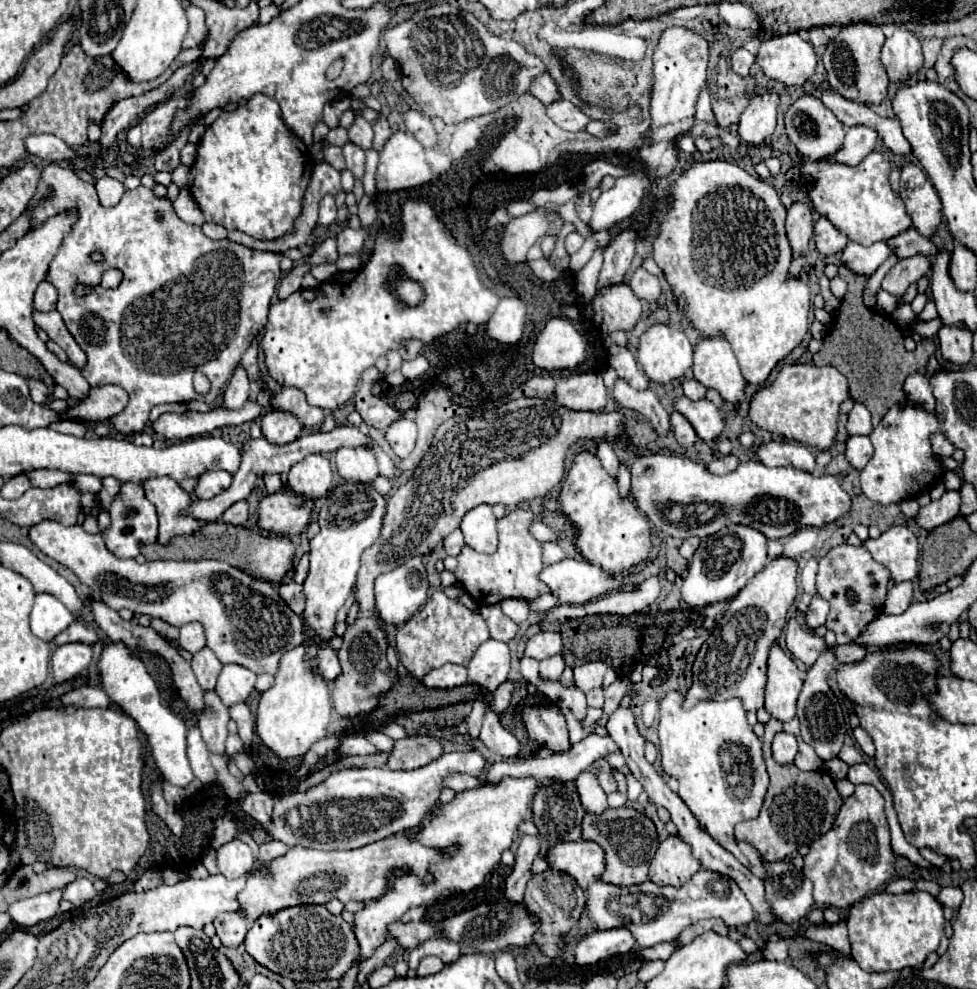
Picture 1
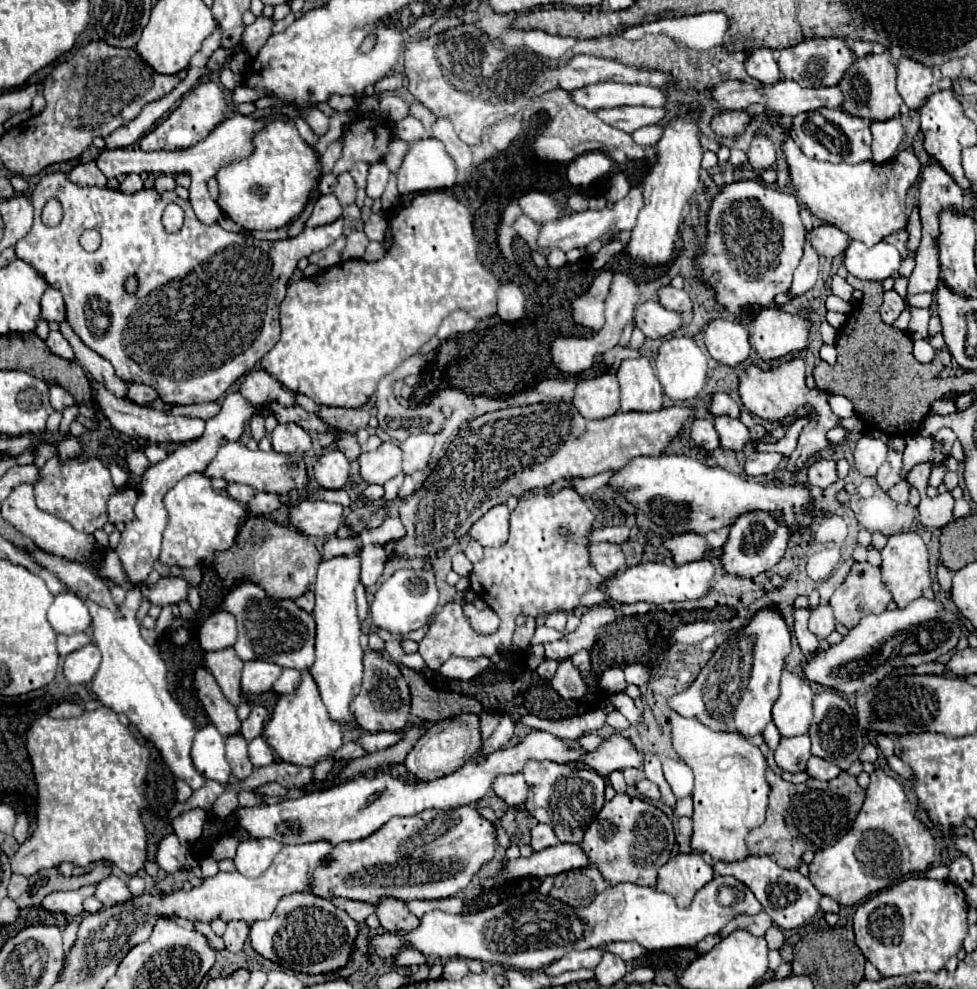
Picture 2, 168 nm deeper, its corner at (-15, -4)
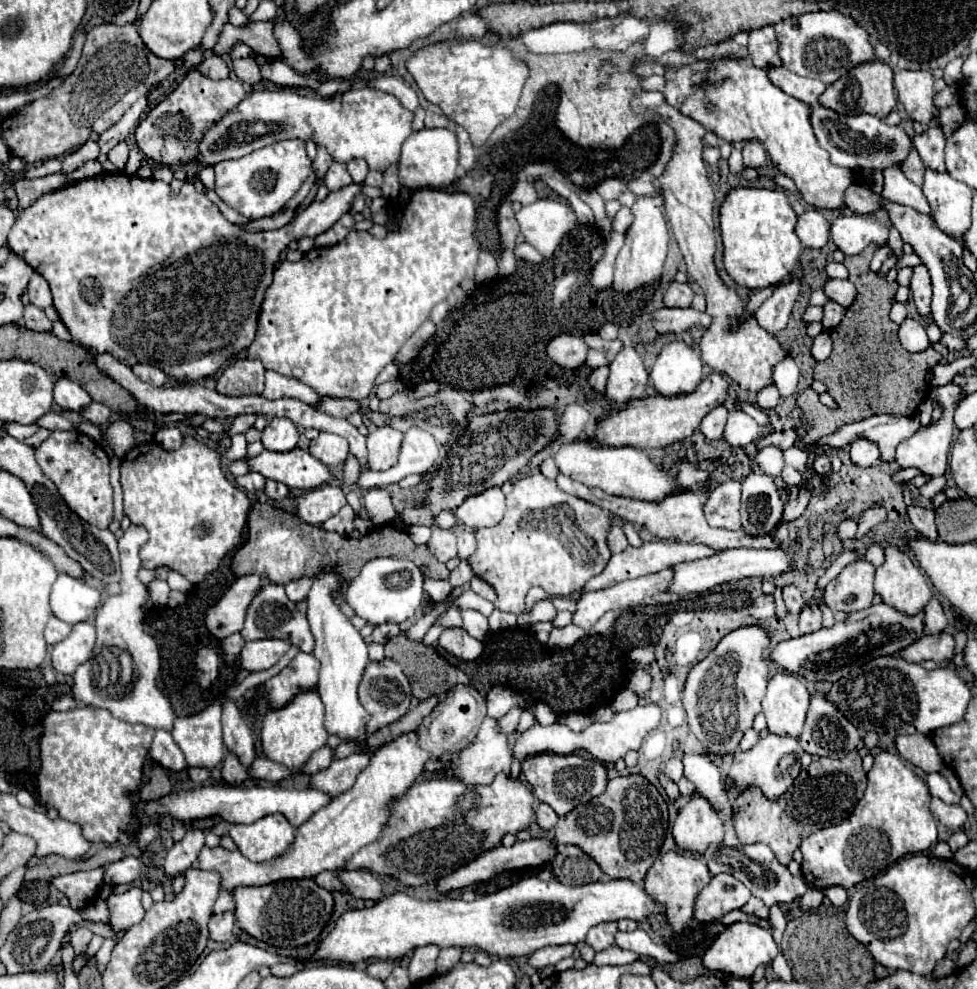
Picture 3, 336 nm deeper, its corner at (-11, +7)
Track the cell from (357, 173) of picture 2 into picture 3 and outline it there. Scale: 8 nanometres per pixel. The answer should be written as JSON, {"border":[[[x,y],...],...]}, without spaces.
{"border":[[[353,159],[353,161],[349,161],[347,163],[347,169],[349,169],[349,173],[351,173],[351,177],[353,177],[355,183],[363,183],[365,181],[365,175],[369,171],[365,159]]]}

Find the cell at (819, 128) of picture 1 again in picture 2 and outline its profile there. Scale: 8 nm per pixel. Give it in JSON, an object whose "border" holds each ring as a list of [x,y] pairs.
{"border":[[[819,108],[807,114],[799,114],[793,118],[793,138],[799,142],[799,148],[815,160],[825,162],[847,162],[847,164],[859,164],[859,162],[871,162],[871,130],[869,122],[863,118],[851,118],[843,110],[831,110],[831,108]]]}

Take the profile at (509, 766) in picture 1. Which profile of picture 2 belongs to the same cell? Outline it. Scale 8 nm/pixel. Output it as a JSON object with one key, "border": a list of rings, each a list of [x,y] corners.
{"border":[[[501,774],[495,778],[493,782],[493,790],[495,794],[507,804],[507,806],[515,806],[515,804],[523,804],[527,798],[527,784],[523,782],[523,774]]]}

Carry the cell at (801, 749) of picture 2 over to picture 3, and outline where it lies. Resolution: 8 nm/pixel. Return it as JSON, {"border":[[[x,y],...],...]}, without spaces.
{"border":[[[769,733],[767,737],[759,739],[759,743],[753,749],[749,749],[745,753],[743,751],[735,753],[735,759],[729,767],[729,777],[735,781],[737,791],[743,791],[749,785],[757,785],[757,787],[761,787],[761,791],[767,799],[777,799],[787,791],[787,787],[799,775],[803,753],[805,751],[803,751],[799,739],[795,739],[791,735],[779,737],[779,735]]]}

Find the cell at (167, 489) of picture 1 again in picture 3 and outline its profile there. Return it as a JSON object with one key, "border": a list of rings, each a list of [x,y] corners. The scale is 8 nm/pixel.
{"border":[[[185,435],[183,445],[177,451],[165,451],[157,443],[145,443],[133,447],[121,463],[123,477],[123,505],[125,515],[137,523],[145,525],[151,533],[149,543],[141,549],[141,561],[147,569],[157,569],[161,565],[171,567],[173,571],[185,575],[191,583],[199,583],[207,573],[219,567],[223,555],[239,547],[241,531],[247,523],[249,513],[249,497],[235,487],[221,469],[221,461],[217,453],[197,441],[193,435]]]}

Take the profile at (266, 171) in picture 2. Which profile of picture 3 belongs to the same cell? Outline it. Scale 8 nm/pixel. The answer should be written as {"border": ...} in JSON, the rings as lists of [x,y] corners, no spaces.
{"border":[[[285,139],[279,143],[271,143],[263,149],[257,149],[241,159],[221,161],[215,165],[215,191],[217,195],[233,207],[237,213],[249,219],[271,217],[281,211],[287,201],[301,189],[311,169],[311,159],[305,151],[303,139]]]}

